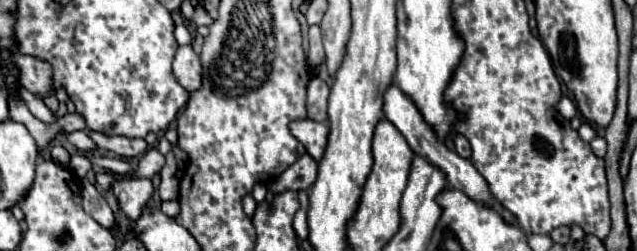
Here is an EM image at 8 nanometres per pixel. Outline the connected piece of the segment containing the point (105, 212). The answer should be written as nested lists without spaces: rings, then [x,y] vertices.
[[[83,180],[83,208],[89,216],[93,216],[101,226],[105,228],[111,228],[115,224],[113,220],[113,212],[111,208],[107,206],[103,194],[89,182],[89,180]]]

